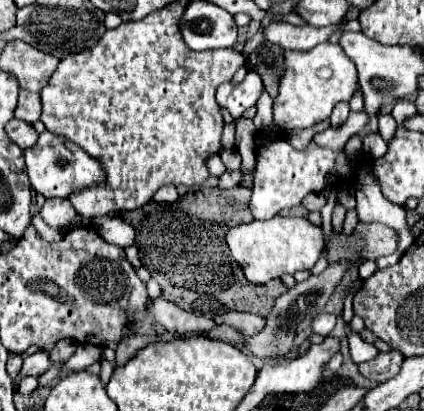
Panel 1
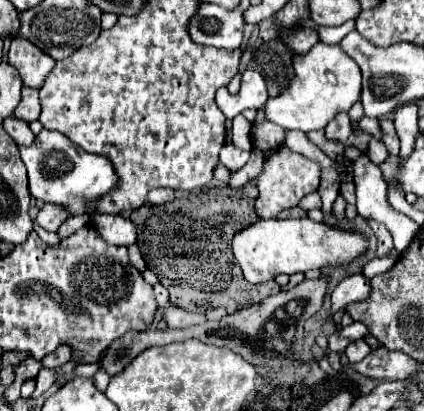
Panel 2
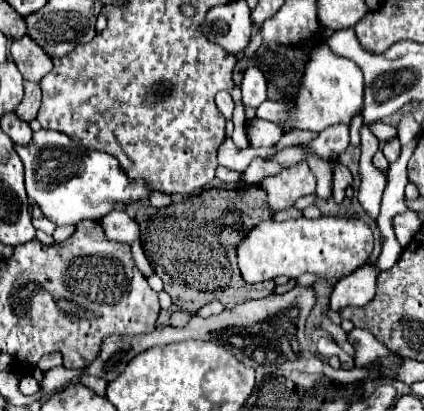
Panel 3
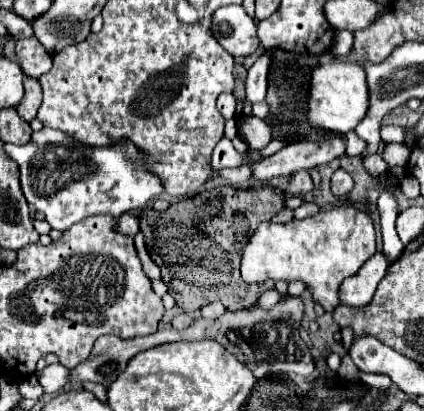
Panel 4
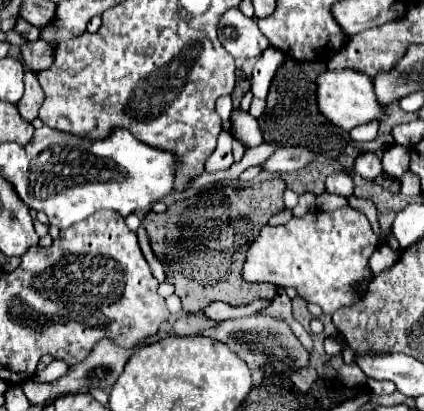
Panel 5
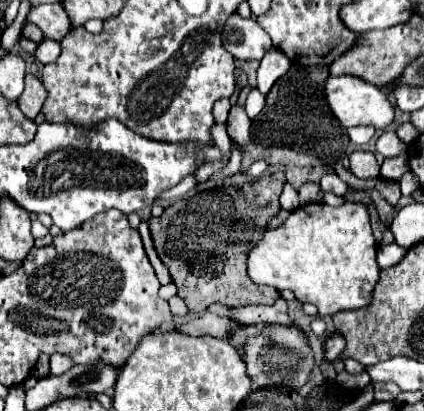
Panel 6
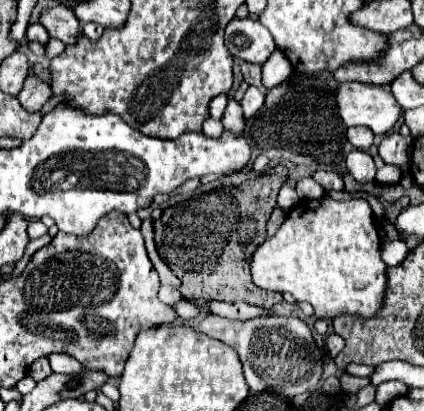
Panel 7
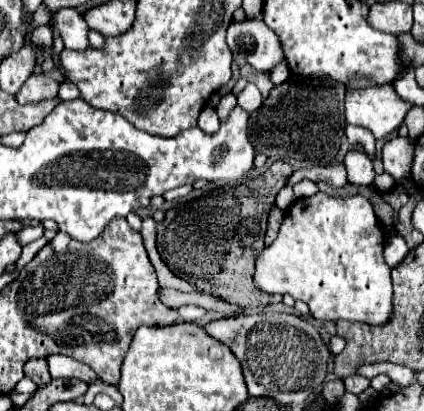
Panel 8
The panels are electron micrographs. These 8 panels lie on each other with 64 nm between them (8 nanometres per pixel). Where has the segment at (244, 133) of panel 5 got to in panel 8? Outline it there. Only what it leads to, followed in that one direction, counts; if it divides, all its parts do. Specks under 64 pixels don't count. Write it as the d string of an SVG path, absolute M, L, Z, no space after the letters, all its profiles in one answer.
M230 92L230 94L224 94L224 96L220 98L218 110L216 110L216 112L218 112L218 116L220 116L220 118L226 118L226 116L230 114L228 110L230 110L234 104L236 104L236 96L234 96L232 92Z

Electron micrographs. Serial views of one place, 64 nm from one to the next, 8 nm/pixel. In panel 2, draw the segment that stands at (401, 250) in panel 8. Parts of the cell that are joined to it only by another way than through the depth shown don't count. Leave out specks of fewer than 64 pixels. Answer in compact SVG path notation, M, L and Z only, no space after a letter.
M362 272L346 276L332 292L332 312L346 308L352 302L364 302L370 296L370 278Z

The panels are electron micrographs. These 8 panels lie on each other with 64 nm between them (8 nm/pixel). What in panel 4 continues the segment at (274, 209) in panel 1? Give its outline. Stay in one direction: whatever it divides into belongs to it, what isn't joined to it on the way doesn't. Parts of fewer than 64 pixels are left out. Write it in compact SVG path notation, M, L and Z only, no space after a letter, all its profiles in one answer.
M306 170L302 172L296 172L292 178L290 178L290 186L288 186L288 192L284 192L284 198L290 198L290 196L300 196L300 194L306 194L312 190L312 180L308 176Z

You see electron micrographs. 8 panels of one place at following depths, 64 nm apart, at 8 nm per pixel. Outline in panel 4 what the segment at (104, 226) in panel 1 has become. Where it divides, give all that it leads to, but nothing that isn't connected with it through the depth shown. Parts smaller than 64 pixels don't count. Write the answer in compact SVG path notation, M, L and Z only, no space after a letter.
M124 214L118 218L118 224L116 224L116 230L120 234L128 234L128 236L136 236L138 230L140 230L140 222L136 216L132 214Z

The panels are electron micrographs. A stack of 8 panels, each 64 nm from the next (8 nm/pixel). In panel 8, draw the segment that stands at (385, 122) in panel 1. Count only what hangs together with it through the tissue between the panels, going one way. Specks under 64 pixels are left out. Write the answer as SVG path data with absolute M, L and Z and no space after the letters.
M380 174L380 176L376 176L374 178L374 190L380 194L380 196L384 196L384 194L388 194L388 192L392 192L394 190L394 180L392 180L392 176L390 174Z

